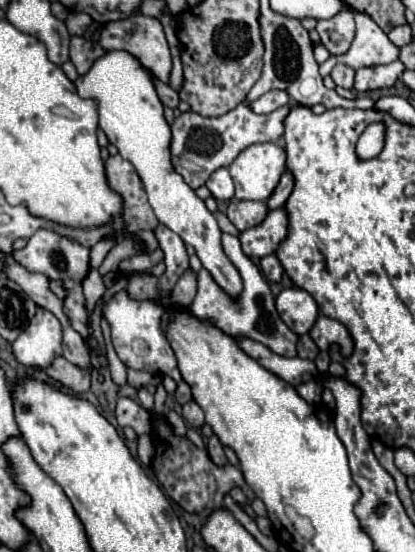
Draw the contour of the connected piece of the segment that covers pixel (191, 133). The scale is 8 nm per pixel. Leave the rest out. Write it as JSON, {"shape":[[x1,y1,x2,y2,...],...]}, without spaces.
{"shape":[[245,103,237,105,233,111,221,117,203,117,193,111,181,113,171,125,171,163,173,169,185,179,191,189,205,185,209,175,219,167,229,167,231,161,249,145,279,141,283,135,283,119,289,113,289,107,281,107,269,115,253,113]]}

